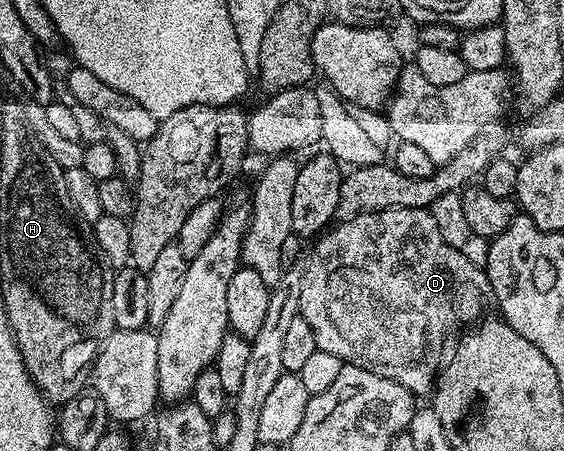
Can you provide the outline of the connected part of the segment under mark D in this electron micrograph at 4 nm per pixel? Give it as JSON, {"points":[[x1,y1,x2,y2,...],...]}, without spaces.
{"points":[[381,209,375,213,357,213,354,217,346,217,340,221,317,238,318,246,315,247,314,254,306,265,306,274,302,277,302,290,298,293,298,305,302,308,299,309,300,316,316,331,320,330,325,348,334,352,345,364,367,369,384,379,392,379,403,385,409,393,421,395,428,392,433,387,434,381,436,385,436,374,440,369,438,352,442,349,442,340,453,329,458,329,461,325,473,326,483,316,482,308,486,305,486,296,489,298,492,293,485,268,472,263,463,253,456,251,456,247,448,244,444,235,440,233,440,227,430,209]]}

